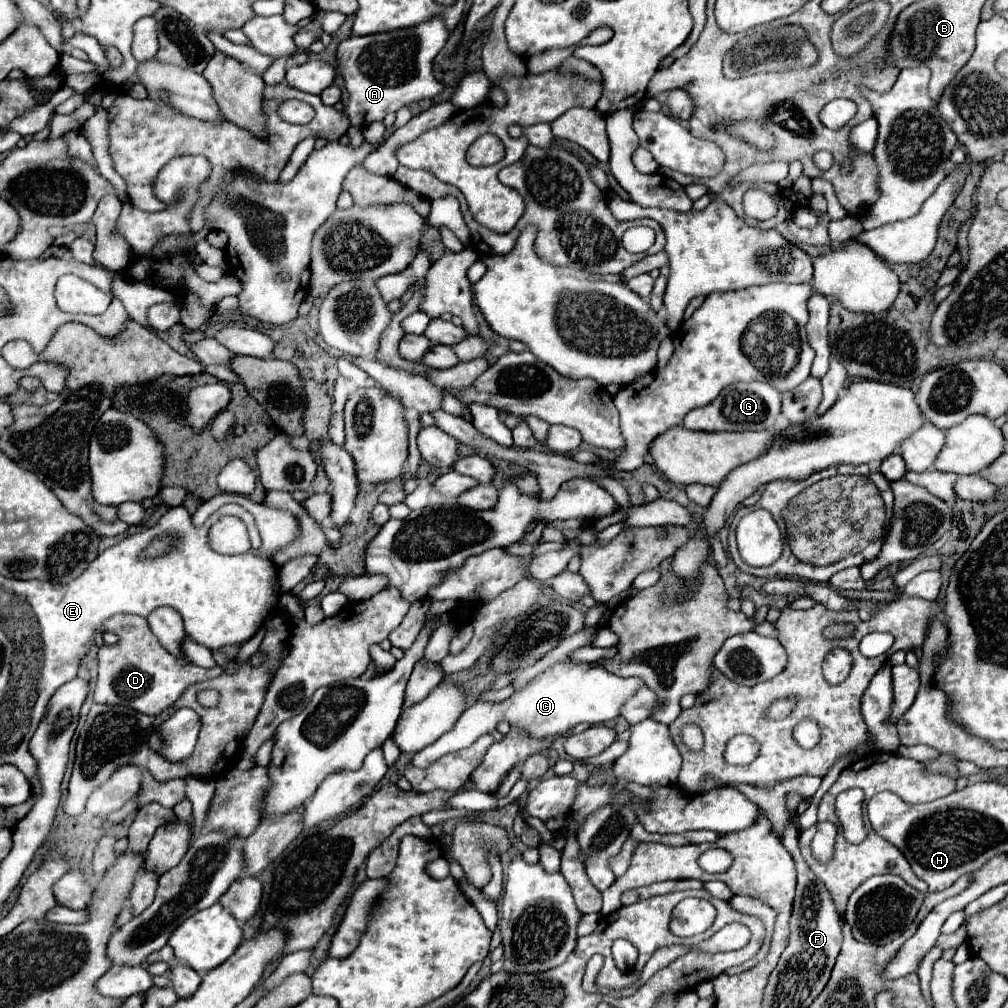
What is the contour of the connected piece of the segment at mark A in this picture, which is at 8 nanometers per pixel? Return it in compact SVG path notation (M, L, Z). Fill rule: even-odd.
M432 17L418 27L364 37L352 35L342 41L338 45L336 59L338 69L346 81L346 89L350 93L346 113L351 125L364 127L376 119L384 119L386 113L398 111L412 101L432 99L440 95L444 87L432 75L432 59L436 57L438 47L444 47L446 39L448 29L442 17Z

